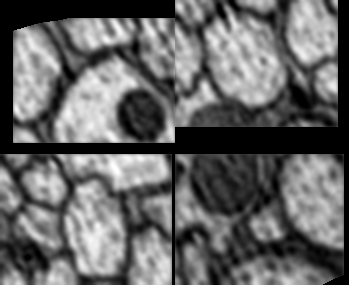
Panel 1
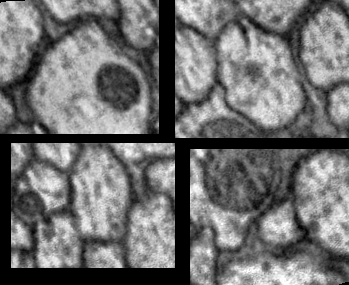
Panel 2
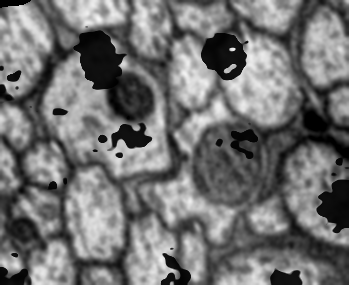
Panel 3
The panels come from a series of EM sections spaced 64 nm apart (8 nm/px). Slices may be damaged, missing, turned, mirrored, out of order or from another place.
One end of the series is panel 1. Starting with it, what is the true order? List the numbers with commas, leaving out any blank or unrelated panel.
1, 3, 2

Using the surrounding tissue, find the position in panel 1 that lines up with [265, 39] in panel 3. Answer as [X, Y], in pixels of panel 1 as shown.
[248, 19]

